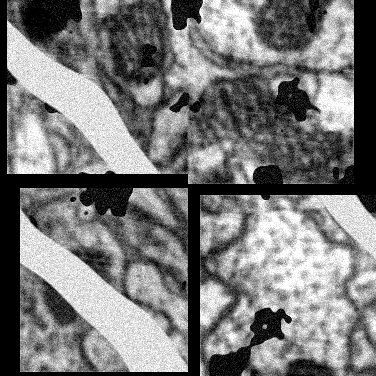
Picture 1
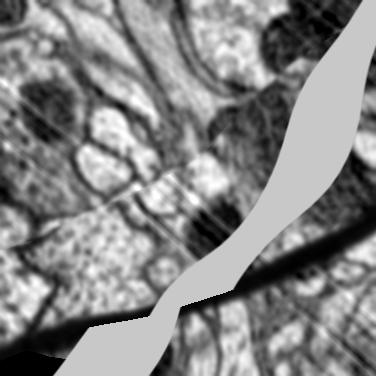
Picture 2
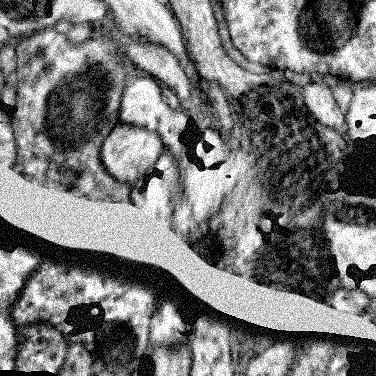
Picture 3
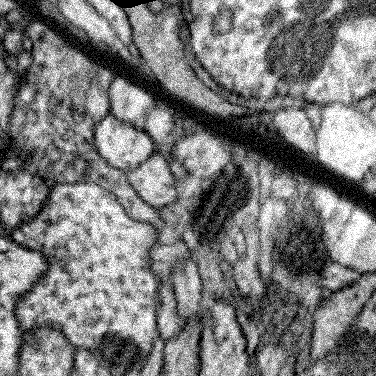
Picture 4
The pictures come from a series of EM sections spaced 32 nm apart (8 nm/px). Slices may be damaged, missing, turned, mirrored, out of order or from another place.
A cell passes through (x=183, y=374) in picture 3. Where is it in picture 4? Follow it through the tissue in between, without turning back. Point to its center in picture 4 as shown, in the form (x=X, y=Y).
(x=182, y=352)

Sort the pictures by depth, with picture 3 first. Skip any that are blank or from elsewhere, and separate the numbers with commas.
3, 2, 1, 4

